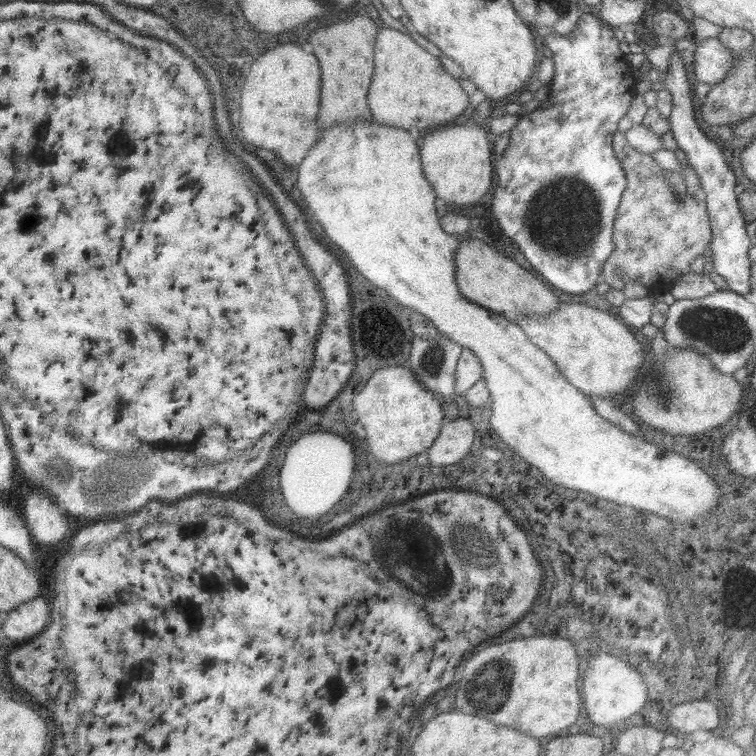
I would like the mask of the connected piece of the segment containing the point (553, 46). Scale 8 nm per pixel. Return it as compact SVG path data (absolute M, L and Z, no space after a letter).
M581 13L578 24L566 36L548 34L544 37L543 44L550 48L553 55L553 77L549 86L549 101L539 106L535 111L524 112L516 126L510 130L510 141L502 155L494 157L494 174L496 174L496 188L494 188L494 200L492 200L492 214L498 220L498 226L502 232L512 238L512 242L518 246L522 256L530 262L530 266L542 276L544 282L550 287L558 288L566 294L582 294L582 292L594 292L596 284L600 281L600 271L606 259L614 251L613 226L617 216L623 193L627 186L627 178L620 164L620 159L614 154L612 148L613 134L617 131L618 122L627 114L630 108L630 100L635 95L635 85L638 82L634 74L634 66L627 60L626 55L620 50L619 39L614 37L613 27L605 24L600 17L592 16L592 13Z

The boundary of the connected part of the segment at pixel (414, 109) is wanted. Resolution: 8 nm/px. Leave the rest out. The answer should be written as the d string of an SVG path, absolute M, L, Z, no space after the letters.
M389 22L378 29L374 75L368 89L368 108L374 121L414 133L422 128L444 128L460 121L470 106L469 96L459 80L442 67L438 57L426 52L403 28Z

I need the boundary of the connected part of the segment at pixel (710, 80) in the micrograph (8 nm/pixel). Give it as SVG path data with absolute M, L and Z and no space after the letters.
M715 38L696 41L696 50L688 55L694 78L700 83L715 85L720 83L734 65L734 54L722 46Z

